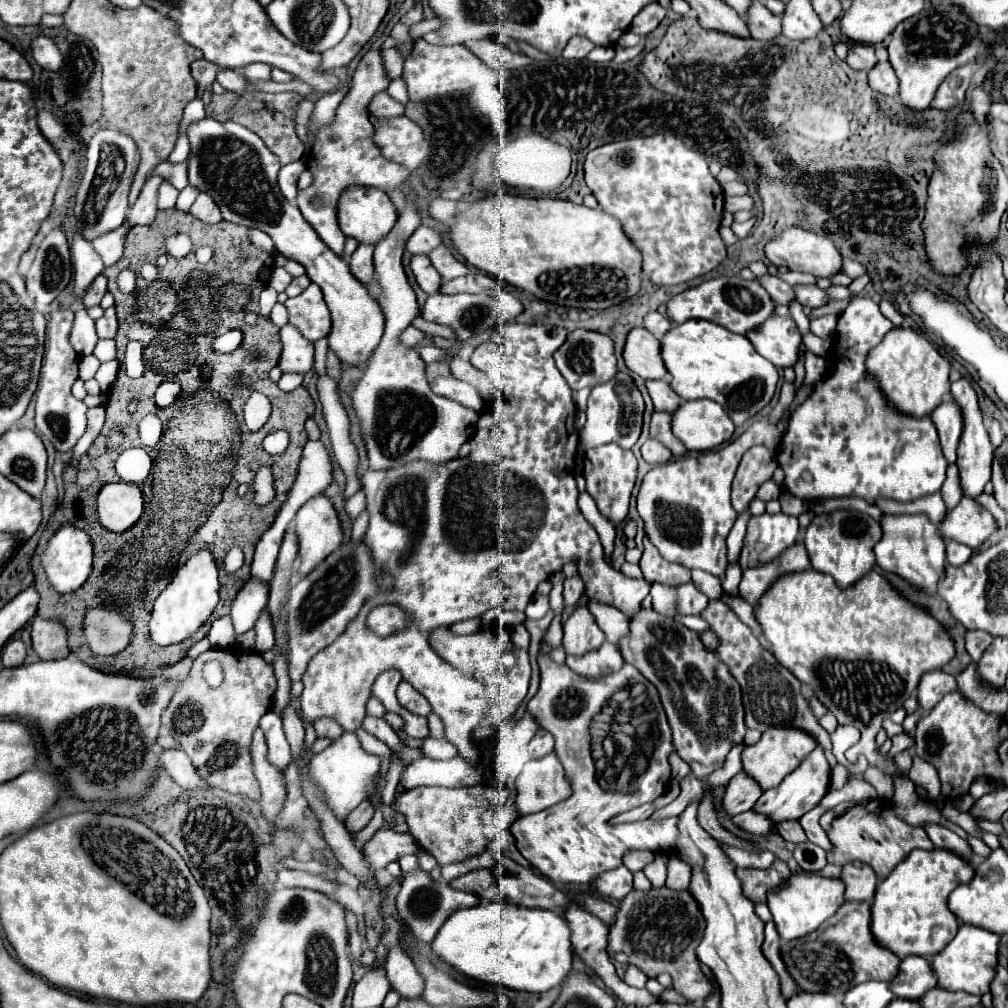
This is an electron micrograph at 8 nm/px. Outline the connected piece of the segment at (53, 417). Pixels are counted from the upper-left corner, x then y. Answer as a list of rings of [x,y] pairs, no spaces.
[[[58,310],[50,314],[50,322],[46,326],[46,354],[42,362],[40,382],[38,382],[38,396],[36,396],[36,428],[54,444],[58,452],[70,452],[78,438],[86,430],[86,404],[76,400],[70,392],[72,384],[78,378],[78,356],[68,342],[68,334],[72,328],[74,310]]]

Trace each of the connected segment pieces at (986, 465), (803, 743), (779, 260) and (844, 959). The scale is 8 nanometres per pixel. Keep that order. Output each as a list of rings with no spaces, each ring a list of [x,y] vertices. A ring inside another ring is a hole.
[[[960,378],[960,380],[952,382],[950,392],[952,392],[954,402],[958,402],[958,406],[962,406],[962,420],[964,420],[962,438],[960,438],[960,444],[958,444],[958,462],[956,462],[958,470],[960,470],[960,482],[962,482],[962,488],[964,488],[964,496],[976,498],[978,494],[982,494],[986,482],[990,480],[990,464],[992,464],[994,446],[990,444],[988,432],[984,428],[982,410],[978,406],[978,398],[976,398],[976,392],[972,390],[972,386],[964,378]]]
[[[780,726],[770,728],[762,734],[762,738],[756,744],[744,746],[744,750],[742,750],[742,770],[750,778],[754,778],[758,782],[758,786],[766,792],[766,790],[778,786],[782,782],[782,778],[786,774],[790,774],[798,766],[798,762],[802,762],[802,758],[814,750],[814,746],[816,746],[814,738],[806,732],[802,732],[802,730],[780,728]]]
[[[796,226],[786,228],[780,236],[772,238],[764,246],[764,252],[766,252],[766,258],[776,266],[786,266],[788,270],[798,270],[798,272],[810,272],[820,278],[828,278],[840,272],[840,264],[842,264],[842,256],[838,254],[830,238],[804,230],[804,228],[796,228]]]
[[[846,902],[836,912],[830,926],[816,930],[804,938],[784,942],[782,958],[786,962],[786,968],[804,992],[830,992],[844,996],[850,988],[862,982],[888,982],[890,978],[894,978],[894,974],[898,974],[900,958],[880,946],[870,934],[870,906],[870,902]]]

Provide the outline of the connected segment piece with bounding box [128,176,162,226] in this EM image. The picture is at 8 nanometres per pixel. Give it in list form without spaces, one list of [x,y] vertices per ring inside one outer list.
[[[150,176],[146,180],[146,184],[142,186],[142,192],[140,192],[136,204],[128,212],[128,222],[132,226],[136,226],[136,224],[150,224],[156,218],[156,212],[158,212],[156,196],[158,196],[160,182],[162,182],[160,176]]]

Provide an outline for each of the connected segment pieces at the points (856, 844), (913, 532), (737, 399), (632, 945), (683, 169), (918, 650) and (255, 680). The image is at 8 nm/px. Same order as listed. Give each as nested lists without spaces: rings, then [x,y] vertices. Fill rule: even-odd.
[[[878,798],[866,804],[858,804],[850,808],[848,812],[844,812],[842,816],[834,818],[828,838],[834,844],[832,852],[828,852],[830,864],[844,866],[848,862],[860,860],[860,862],[870,864],[880,880],[884,880],[894,870],[894,866],[898,866],[898,862],[902,862],[912,850],[916,848],[932,850],[934,848],[924,828],[908,826],[894,814],[890,802],[882,802]]]
[[[882,514],[882,540],[874,546],[876,564],[904,580],[936,594],[936,584],[944,574],[946,564],[946,544],[938,524],[932,524],[926,514]]]
[[[688,320],[672,326],[662,338],[662,358],[672,376],[670,386],[682,400],[714,400],[724,406],[736,426],[764,410],[776,392],[776,366],[762,358],[746,336],[708,320]]]
[[[666,886],[650,888],[646,892],[630,890],[620,902],[616,920],[610,926],[606,952],[620,964],[636,966],[648,978],[656,978],[662,972],[670,974],[674,978],[674,990],[680,996],[702,1004],[710,996],[710,990],[714,990],[710,978],[702,978],[700,962],[696,958],[696,948],[702,940],[704,928],[706,920],[702,918],[702,910],[694,902],[690,890],[678,892]]]
[[[658,132],[654,136],[646,136],[646,138],[632,138],[632,140],[622,140],[622,142],[612,142],[612,144],[604,144],[600,148],[594,148],[586,154],[584,160],[584,180],[588,184],[588,188],[592,190],[592,194],[596,196],[600,208],[606,214],[616,216],[622,222],[622,228],[626,232],[626,236],[630,236],[634,240],[634,246],[640,250],[642,254],[642,272],[658,286],[674,286],[674,284],[682,284],[682,282],[690,282],[698,276],[704,276],[706,272],[714,270],[724,258],[726,258],[726,244],[722,242],[720,234],[718,234],[718,226],[720,226],[720,218],[722,218],[722,204],[724,204],[724,194],[720,184],[716,182],[716,178],[710,174],[706,160],[702,158],[702,154],[690,150],[678,136],[674,136],[672,132]]]
[[[816,570],[786,574],[760,598],[754,612],[776,660],[800,682],[806,682],[814,690],[814,696],[838,718],[840,724],[852,724],[860,730],[860,742],[846,754],[854,754],[856,758],[864,754],[872,766],[892,776],[896,772],[894,758],[882,758],[876,754],[874,738],[882,728],[882,720],[902,708],[902,704],[916,692],[920,676],[942,668],[954,658],[954,638],[944,624],[938,622],[926,608],[906,600],[884,576],[874,570],[844,590],[840,590],[830,576]]]
[[[212,648],[194,660],[192,672],[180,682],[178,692],[162,714],[162,728],[190,756],[192,766],[208,786],[238,794],[242,798],[258,800],[260,786],[252,770],[250,742],[260,718],[272,708],[274,692],[274,670],[258,652]],[[210,660],[216,660],[222,666],[224,680],[220,688],[210,688],[202,678],[202,668]]]

